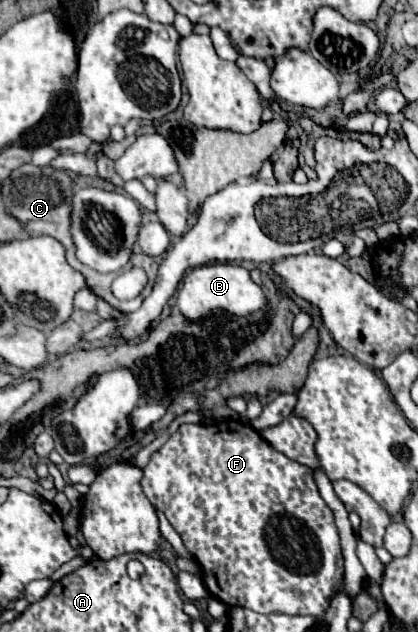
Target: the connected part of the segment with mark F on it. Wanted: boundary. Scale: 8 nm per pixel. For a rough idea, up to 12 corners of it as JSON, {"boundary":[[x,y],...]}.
{"boundary":[[182,424],[142,490],[210,594],[318,616],[344,578],[314,472]]}

